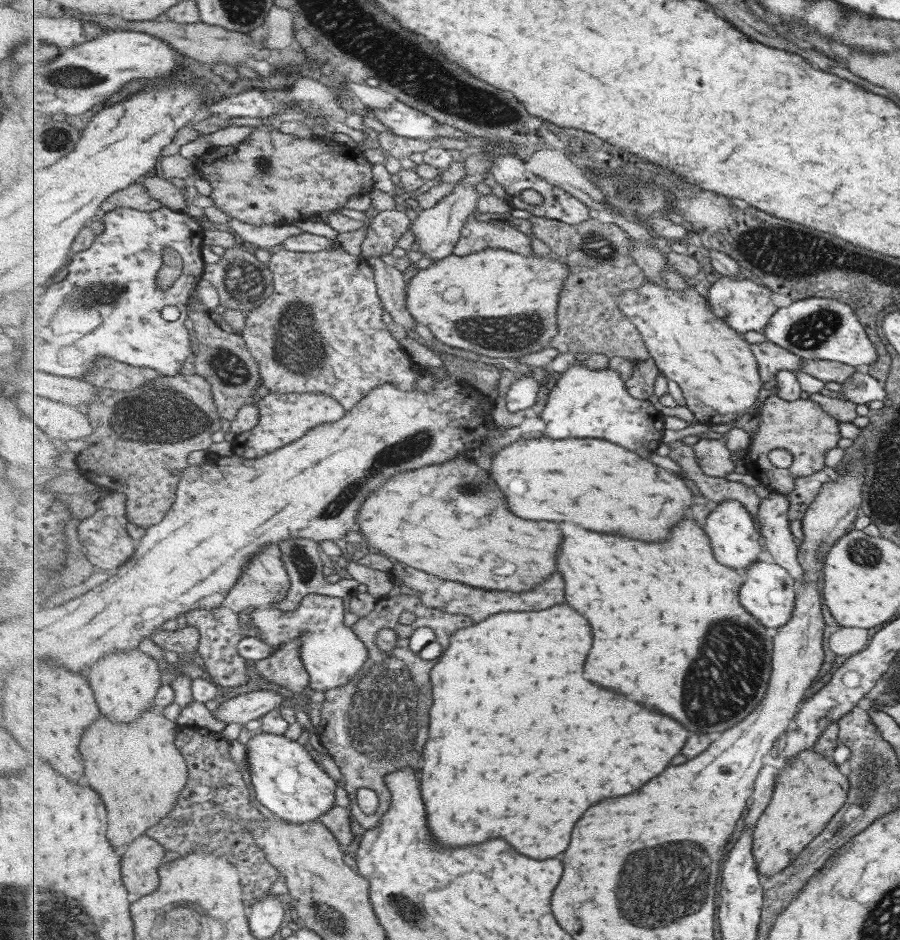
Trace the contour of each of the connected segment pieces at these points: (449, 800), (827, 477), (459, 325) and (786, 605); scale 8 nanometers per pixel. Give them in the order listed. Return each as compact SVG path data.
M559 604L555 608L541 612L501 612L491 616L491 620L483 620L475 626L462 628L451 635L449 648L441 652L434 670L431 671L430 677L435 684L435 704L431 708L431 740L427 742L425 754L433 758L425 758L425 772L423 772L423 800L427 800L427 812L431 812L431 830L435 832L435 838L443 846L471 846L491 838L505 838L511 844L515 844L515 850L523 852L525 856L531 856L535 860L555 858L557 854L569 848L575 824L581 820L587 808L591 808L593 804L605 798L627 796L639 790L641 782L647 784L649 780L657 778L671 764L671 760L681 754L689 738L689 730L681 722L657 710L651 710L627 698L625 694L601 688L585 678L585 660L591 648L593 648L593 628L589 620L567 604Z
M825 467L809 476L798 476L794 480L793 490L785 494L790 500L790 521L800 520L808 504L814 499L817 491L821 488L821 485L835 481L837 475L837 471Z
M486 248L467 256L453 254L419 269L410 278L407 284L407 310L414 321L431 332L437 343L491 358L506 358L513 363L521 356L550 348L551 340L560 333L558 308L571 271L570 264L559 259L553 251L544 257L525 256L502 248Z
M754 562L745 573L743 588L740 590L740 600L744 607L756 616L767 628L775 632L785 626L794 610L794 600L797 597L794 577L783 568L783 565L771 562Z

